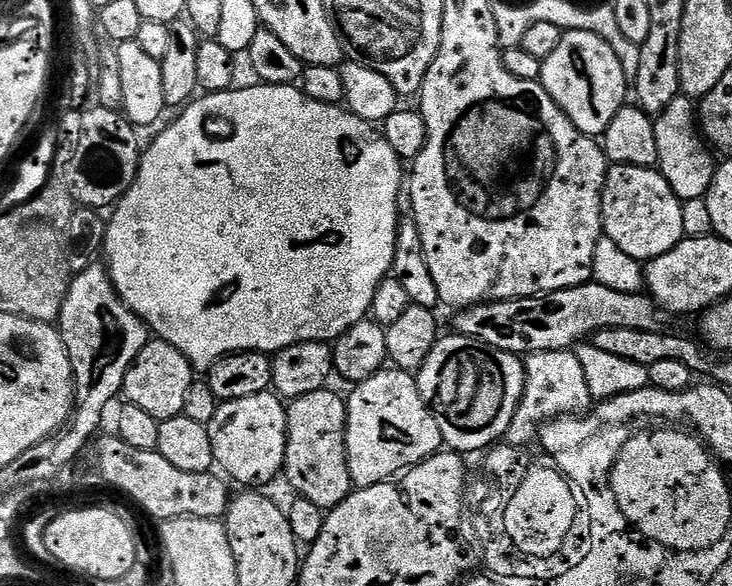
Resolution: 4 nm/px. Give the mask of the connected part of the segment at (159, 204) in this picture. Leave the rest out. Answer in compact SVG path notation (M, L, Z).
M263 82L253 85L253 88L233 86L226 92L201 95L180 112L181 116L169 128L161 127L156 141L143 149L138 174L123 198L111 209L112 217L107 217L104 230L102 256L122 302L159 339L174 346L201 370L232 352L275 354L298 342L335 342L339 339L371 313L374 290L378 290L380 283L392 271L396 228L402 219L400 196L402 200L406 168L379 127L358 118L347 107L314 102L314 98L307 96L299 87Z

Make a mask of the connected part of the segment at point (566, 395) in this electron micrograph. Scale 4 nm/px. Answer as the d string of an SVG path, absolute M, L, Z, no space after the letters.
M563 348L530 352L523 357L523 361L524 393L514 410L514 418L510 418L506 437L509 445L528 446L531 440L537 439L540 428L548 420L587 413L594 404L590 386L586 386L586 374L582 371L582 364L578 362L575 351Z

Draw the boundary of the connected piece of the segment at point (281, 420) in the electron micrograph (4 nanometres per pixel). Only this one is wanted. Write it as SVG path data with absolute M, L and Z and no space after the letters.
M269 390L262 394L254 394L251 398L225 400L214 418L208 423L210 446L214 446L214 458L219 467L224 467L223 475L229 481L244 484L240 486L264 486L284 471L286 458L286 442L288 441L288 409L285 401L277 396L275 391Z

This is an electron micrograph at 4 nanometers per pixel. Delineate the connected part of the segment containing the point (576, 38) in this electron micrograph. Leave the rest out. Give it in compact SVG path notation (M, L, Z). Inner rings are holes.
M566 30L561 33L558 50L547 56L540 70L540 80L554 102L587 136L603 137L614 122L614 114L625 107L630 96L630 82L618 62L618 54L598 34L592 31Z

